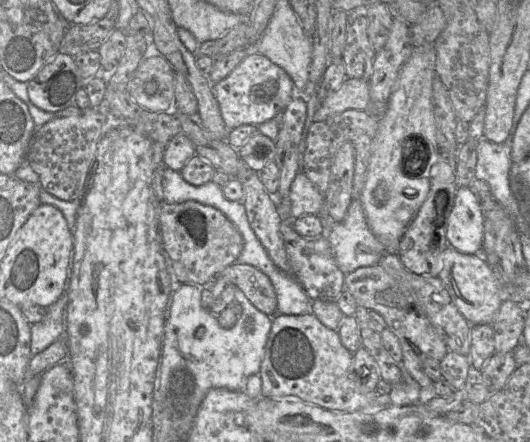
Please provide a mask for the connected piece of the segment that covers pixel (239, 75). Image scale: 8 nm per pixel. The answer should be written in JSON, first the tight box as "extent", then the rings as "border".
{"extent":[212,50,298,130],"border":[[[255,50],[248,52],[238,66],[223,80],[212,85],[222,120],[228,130],[274,119],[298,95],[290,76],[278,65]]]}

